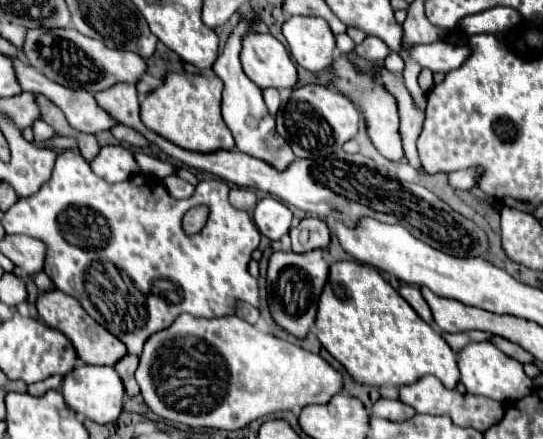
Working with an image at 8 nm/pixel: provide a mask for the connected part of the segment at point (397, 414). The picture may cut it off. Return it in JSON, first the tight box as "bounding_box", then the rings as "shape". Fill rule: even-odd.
{"bounding_box":[372,398,416,420],"shape":[[[380,398],[374,406],[372,406],[372,414],[386,418],[386,420],[406,420],[410,416],[416,414],[416,410],[412,406],[406,406],[400,400],[390,400],[390,398]]]}

